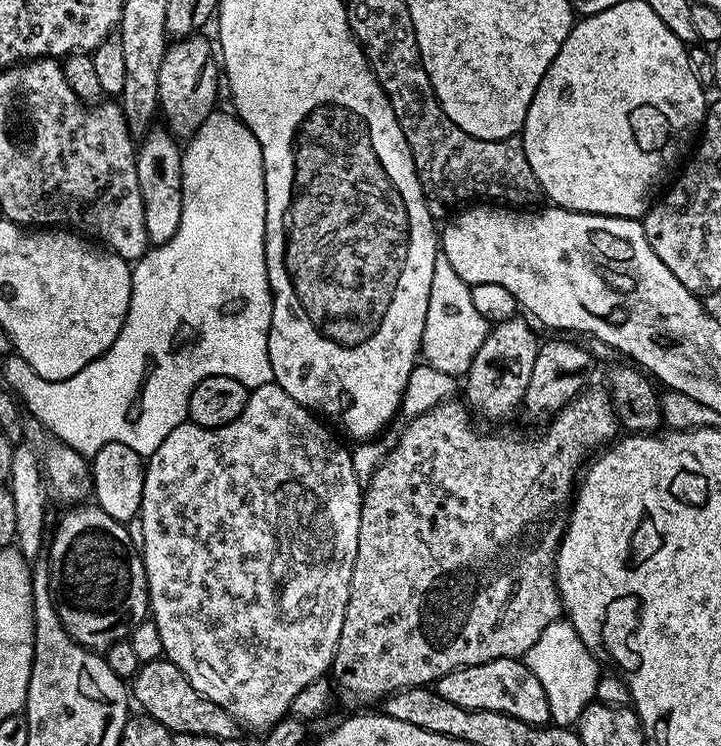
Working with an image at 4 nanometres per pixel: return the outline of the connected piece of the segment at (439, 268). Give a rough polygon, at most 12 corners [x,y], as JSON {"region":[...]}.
{"region":[[437,255],[420,351],[457,378],[490,321],[470,285]]}

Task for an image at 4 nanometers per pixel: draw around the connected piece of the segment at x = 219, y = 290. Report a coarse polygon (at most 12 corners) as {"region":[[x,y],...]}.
{"region":[[213,110],[118,338],[6,385],[57,441],[147,458],[194,386],[274,381],[258,138]]}

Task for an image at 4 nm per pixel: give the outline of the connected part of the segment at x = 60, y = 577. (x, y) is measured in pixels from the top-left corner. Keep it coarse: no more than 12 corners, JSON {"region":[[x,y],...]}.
{"region":[[92,502],[46,552],[70,638],[103,650],[149,615],[144,557]]}

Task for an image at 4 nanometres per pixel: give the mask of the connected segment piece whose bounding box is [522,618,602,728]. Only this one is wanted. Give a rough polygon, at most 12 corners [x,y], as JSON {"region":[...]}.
{"region":[[566,618],[522,657],[557,728],[579,725],[602,668]]}

